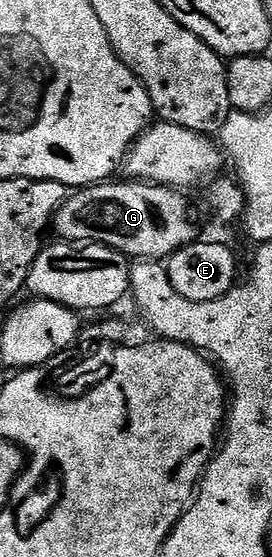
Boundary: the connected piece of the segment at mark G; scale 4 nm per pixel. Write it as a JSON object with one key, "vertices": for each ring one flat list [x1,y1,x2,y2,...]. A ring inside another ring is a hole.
{"vertices":[[108,180,72,193,55,214,53,230,65,242,96,242,127,255,131,260,166,260,183,246,196,241,195,218,187,203,186,193,170,186,153,186,138,180]]}

